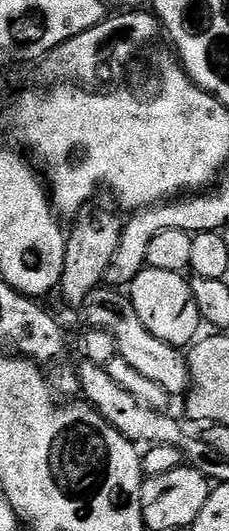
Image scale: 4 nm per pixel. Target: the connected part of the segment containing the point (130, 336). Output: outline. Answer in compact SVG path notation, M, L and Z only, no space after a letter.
M113 286L97 288L85 300L83 320L89 323L90 329L111 334L111 338L115 338L117 356L125 360L126 366L138 371L145 378L149 378L151 382L155 382L156 386L161 387L170 397L175 398L177 395L180 397L188 389L190 385L189 361L186 353L182 349L155 338L155 334L151 334L151 330L143 326L139 314L135 314L135 306L124 291Z

